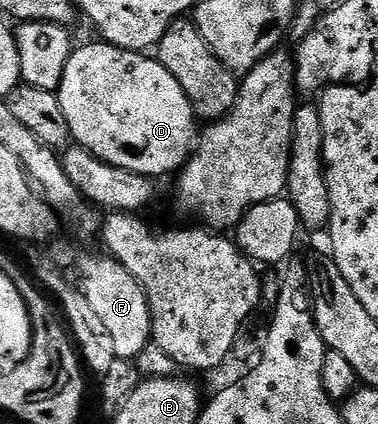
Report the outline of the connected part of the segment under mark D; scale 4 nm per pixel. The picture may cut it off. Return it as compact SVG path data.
M96 43L74 48L63 73L61 86L56 94L67 118L70 138L80 148L94 153L100 161L111 163L123 171L137 173L140 177L160 179L168 173L176 174L185 168L199 141L199 118L187 99L183 87L163 67L161 62L144 52L133 53L114 45Z

